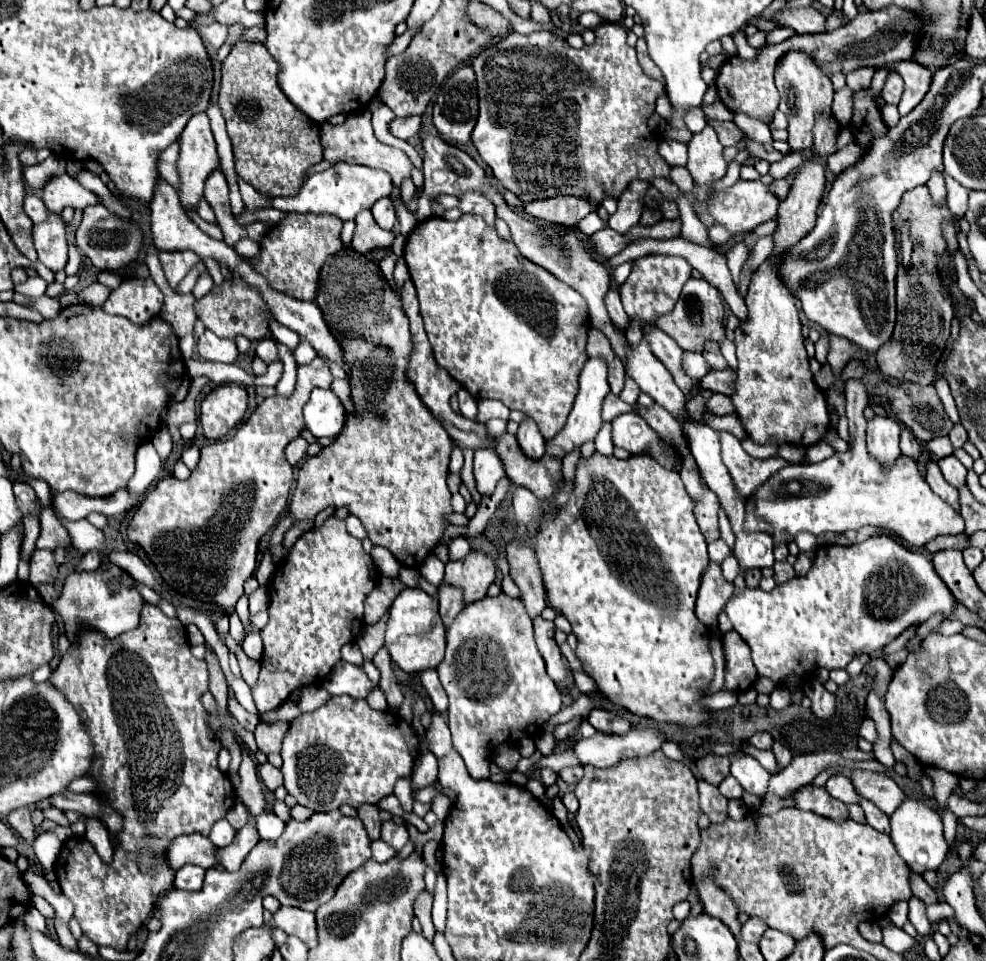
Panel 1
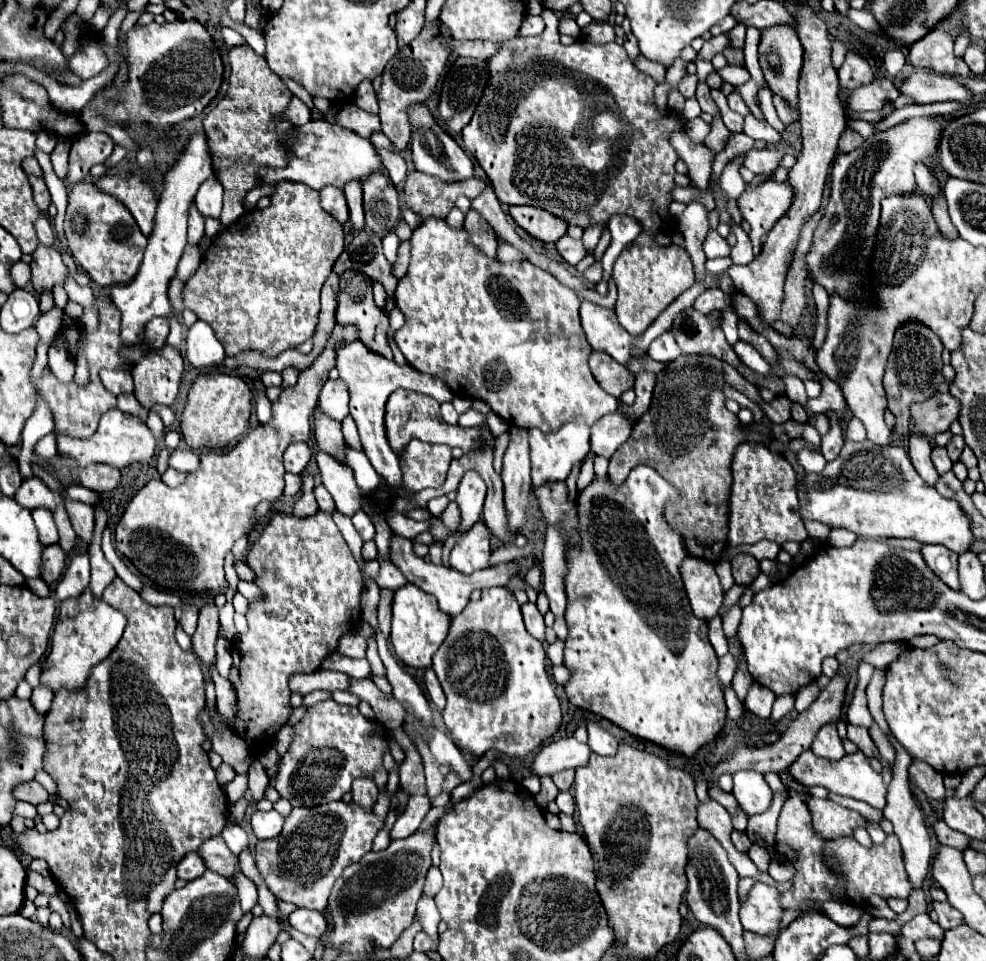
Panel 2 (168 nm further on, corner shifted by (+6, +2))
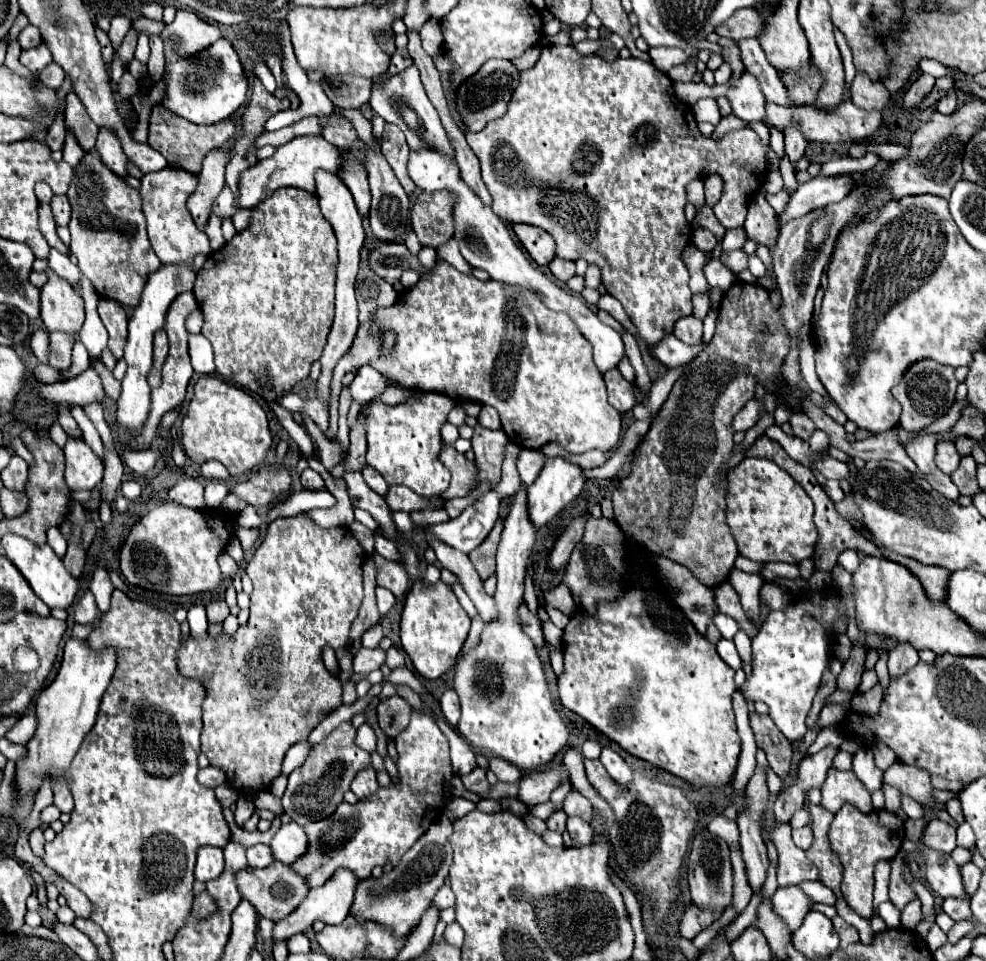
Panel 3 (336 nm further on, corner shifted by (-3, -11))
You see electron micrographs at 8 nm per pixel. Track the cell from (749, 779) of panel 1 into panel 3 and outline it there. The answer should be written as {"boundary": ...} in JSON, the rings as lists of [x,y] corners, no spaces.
{"boundary":[[[785,823],[773,825],[769,829],[769,839],[779,851],[779,867],[777,867],[779,887],[799,885],[803,881],[819,881],[817,867],[807,859],[805,851],[795,847],[789,825]]]}

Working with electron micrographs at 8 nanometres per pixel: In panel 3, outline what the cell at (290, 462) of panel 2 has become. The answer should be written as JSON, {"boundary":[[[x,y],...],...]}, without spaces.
{"boundary":[[[305,469],[301,473],[301,485],[305,489],[309,489],[309,491],[321,491],[321,489],[325,489],[325,483],[323,483],[321,475],[317,471],[313,471],[313,469]]]}

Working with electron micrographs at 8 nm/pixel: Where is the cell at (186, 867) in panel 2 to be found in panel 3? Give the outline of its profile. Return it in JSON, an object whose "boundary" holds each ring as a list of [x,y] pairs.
{"boundary":[[[201,847],[197,851],[197,865],[195,865],[195,879],[197,881],[211,881],[217,879],[223,871],[223,849],[217,847]]]}

